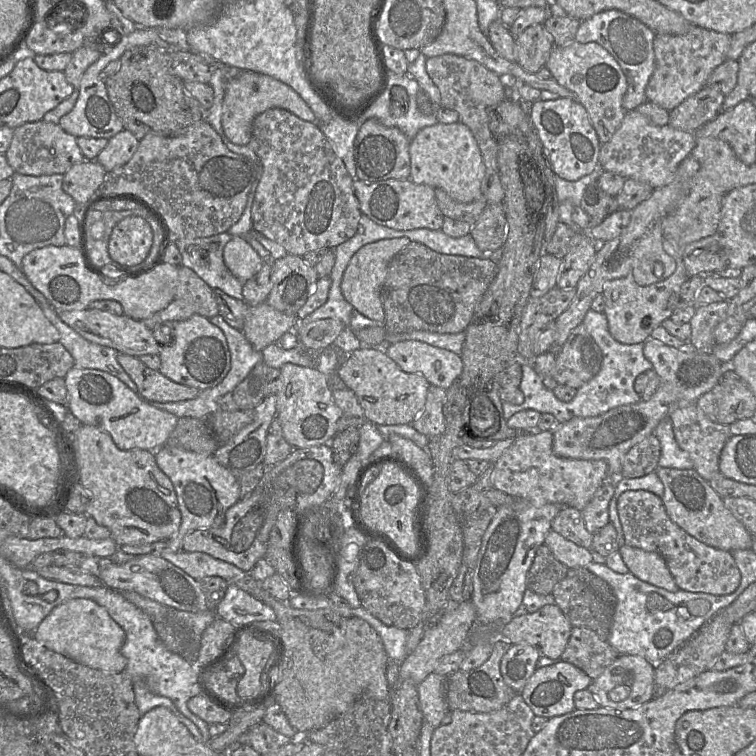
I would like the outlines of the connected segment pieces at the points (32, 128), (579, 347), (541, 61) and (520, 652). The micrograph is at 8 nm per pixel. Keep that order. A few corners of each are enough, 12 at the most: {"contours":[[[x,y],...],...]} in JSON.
{"contours":[[[44,120],[15,128],[16,173],[64,175],[85,160],[77,137]],[[581,323],[543,377],[578,389],[599,372],[601,349]],[[543,24],[515,37],[516,62],[536,74],[555,44]],[[512,644],[500,663],[504,682],[520,694],[541,654]]]}

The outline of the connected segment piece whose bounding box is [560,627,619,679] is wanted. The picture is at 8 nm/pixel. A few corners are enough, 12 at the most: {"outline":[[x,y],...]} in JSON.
{"outline":[[572,627],[561,660],[595,679],[619,656],[607,638]]}

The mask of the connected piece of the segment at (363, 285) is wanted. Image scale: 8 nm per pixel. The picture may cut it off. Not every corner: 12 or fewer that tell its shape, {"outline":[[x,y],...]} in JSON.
{"outline":[[411,240],[361,247],[341,281],[345,300],[384,323],[381,289],[393,257]]}

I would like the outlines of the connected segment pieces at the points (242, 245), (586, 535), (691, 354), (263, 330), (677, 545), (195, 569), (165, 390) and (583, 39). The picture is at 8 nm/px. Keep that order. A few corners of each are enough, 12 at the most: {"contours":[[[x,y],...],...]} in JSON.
{"contours":[[[242,236],[225,245],[223,258],[242,283],[255,276],[263,259]],[[563,507],[551,529],[591,549],[593,534],[581,510]],[[649,338],[660,378],[638,403],[553,430],[563,458],[603,460],[621,477],[627,452],[680,400],[696,402],[729,366],[712,352]],[[265,302],[249,306],[242,333],[262,352],[297,315]],[[661,497],[617,500],[624,544],[660,554],[679,589],[737,590],[732,552],[689,535]],[[162,552],[160,556],[196,581],[230,580],[246,574],[203,552]],[[138,357],[118,362],[146,401],[177,402],[200,390],[176,383]],[[619,10],[581,21],[579,43],[596,42],[627,81],[626,111],[647,101],[655,68],[649,27]]]}

